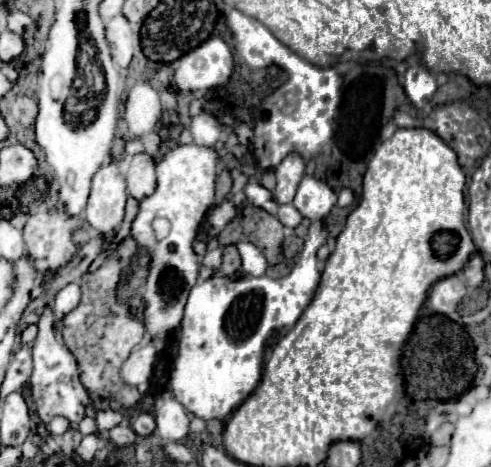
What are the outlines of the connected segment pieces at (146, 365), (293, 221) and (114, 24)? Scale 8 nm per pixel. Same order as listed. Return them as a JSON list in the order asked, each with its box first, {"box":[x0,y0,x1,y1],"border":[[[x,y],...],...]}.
[{"box":[120,340,156,386],"border":[[[150,340],[128,356],[128,360],[124,362],[124,366],[120,370],[120,376],[126,384],[140,386],[140,384],[148,382],[154,362],[156,362],[156,344],[154,344],[154,340]]]},{"box":[276,204,302,228],"border":[[[282,204],[280,208],[278,208],[278,214],[276,214],[276,218],[286,226],[286,228],[296,228],[300,222],[302,222],[302,216],[300,216],[300,212],[292,206],[292,204]]]},{"box":[106,16,140,66],"border":[[[116,16],[106,26],[106,38],[112,48],[112,58],[120,66],[128,66],[134,56],[140,58],[140,40],[136,28],[124,18]]]}]

